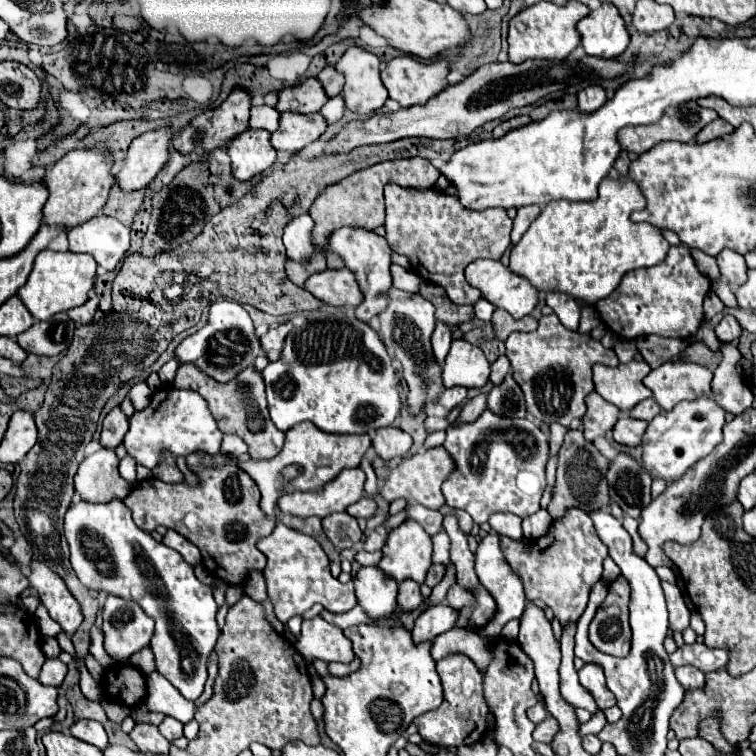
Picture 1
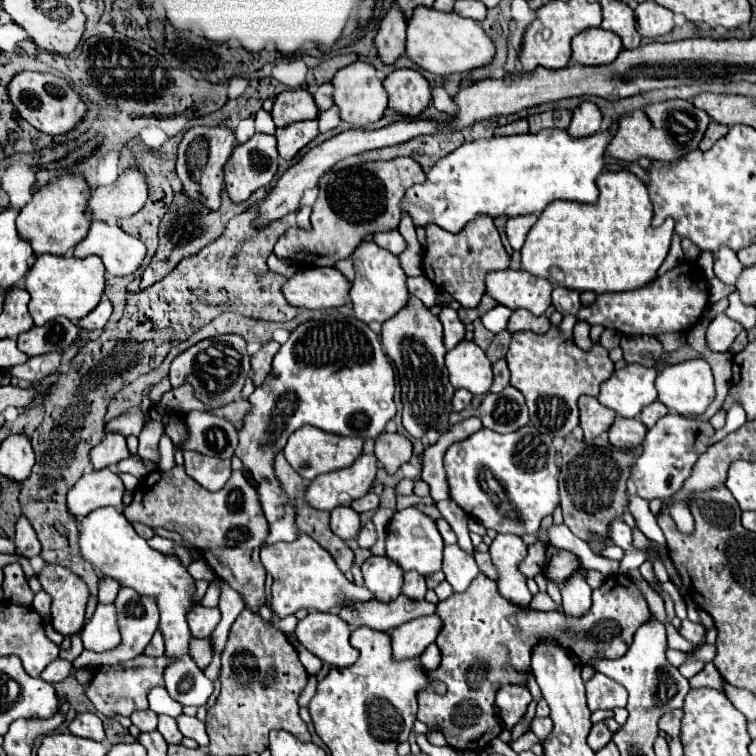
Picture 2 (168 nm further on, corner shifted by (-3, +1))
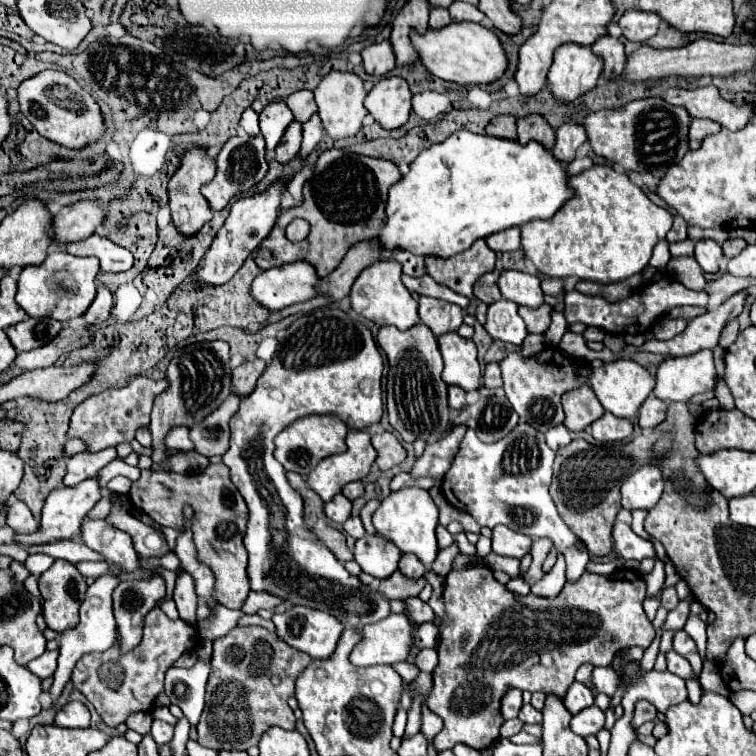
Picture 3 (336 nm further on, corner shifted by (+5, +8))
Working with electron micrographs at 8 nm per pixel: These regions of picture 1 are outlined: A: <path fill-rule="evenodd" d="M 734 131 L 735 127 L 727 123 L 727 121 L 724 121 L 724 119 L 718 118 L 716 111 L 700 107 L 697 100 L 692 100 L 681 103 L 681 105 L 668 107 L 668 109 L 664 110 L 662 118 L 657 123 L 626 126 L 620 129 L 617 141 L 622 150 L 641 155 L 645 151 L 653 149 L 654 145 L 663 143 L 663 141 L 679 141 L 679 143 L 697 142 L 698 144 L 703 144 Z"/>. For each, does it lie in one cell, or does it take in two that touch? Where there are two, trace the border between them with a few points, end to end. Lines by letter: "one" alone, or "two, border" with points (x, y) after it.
A: two, border (717, 118), (711, 120), (697, 134), (694, 139), (695, 141)

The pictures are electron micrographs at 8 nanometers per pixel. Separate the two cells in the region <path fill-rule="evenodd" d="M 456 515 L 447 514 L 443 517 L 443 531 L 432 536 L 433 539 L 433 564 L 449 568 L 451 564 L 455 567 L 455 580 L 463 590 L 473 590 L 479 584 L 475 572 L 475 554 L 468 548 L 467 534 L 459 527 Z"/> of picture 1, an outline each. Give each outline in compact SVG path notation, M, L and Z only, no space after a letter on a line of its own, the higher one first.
M456 515L443 517L443 530L451 541L451 564L455 567L455 580L463 590L473 590L479 584L475 572L475 554L468 548L467 534L459 527Z
M446 531L432 536L433 539L433 564L442 565L449 568L451 565L451 541Z

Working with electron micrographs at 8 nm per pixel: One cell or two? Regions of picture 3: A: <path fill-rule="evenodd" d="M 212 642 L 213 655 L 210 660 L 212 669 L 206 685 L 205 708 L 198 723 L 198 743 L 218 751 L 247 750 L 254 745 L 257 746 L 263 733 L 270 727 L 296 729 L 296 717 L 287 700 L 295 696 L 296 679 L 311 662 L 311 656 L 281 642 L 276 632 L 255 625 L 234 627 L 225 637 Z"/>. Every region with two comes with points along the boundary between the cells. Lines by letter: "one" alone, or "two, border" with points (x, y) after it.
A: one

